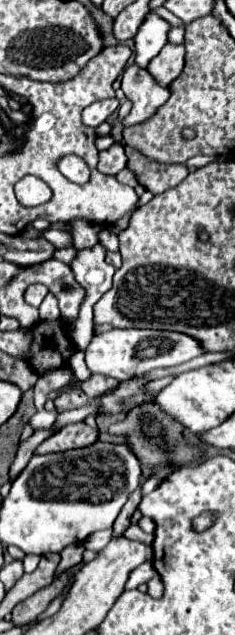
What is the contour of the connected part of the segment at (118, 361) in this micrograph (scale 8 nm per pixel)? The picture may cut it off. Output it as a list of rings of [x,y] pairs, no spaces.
[[[109,330],[95,334],[91,344],[85,350],[87,366],[93,374],[105,374],[117,378],[119,382],[141,376],[153,368],[169,368],[183,364],[195,356],[201,356],[203,350],[195,338],[177,332],[161,332],[161,330]]]

